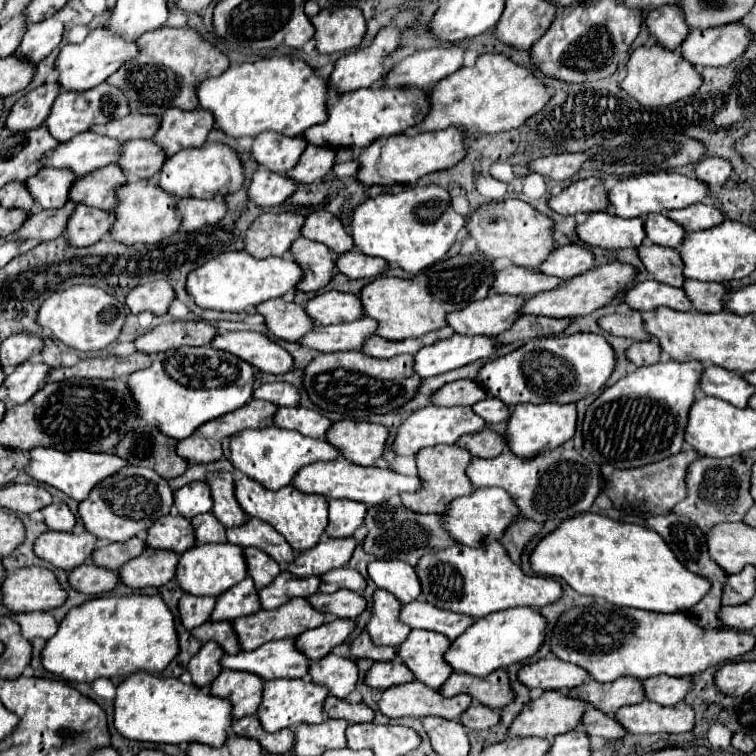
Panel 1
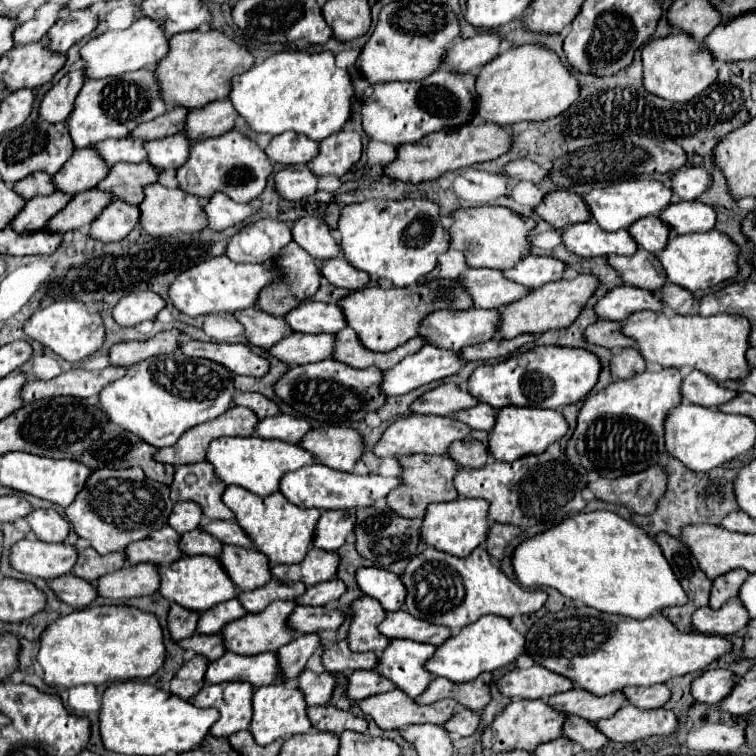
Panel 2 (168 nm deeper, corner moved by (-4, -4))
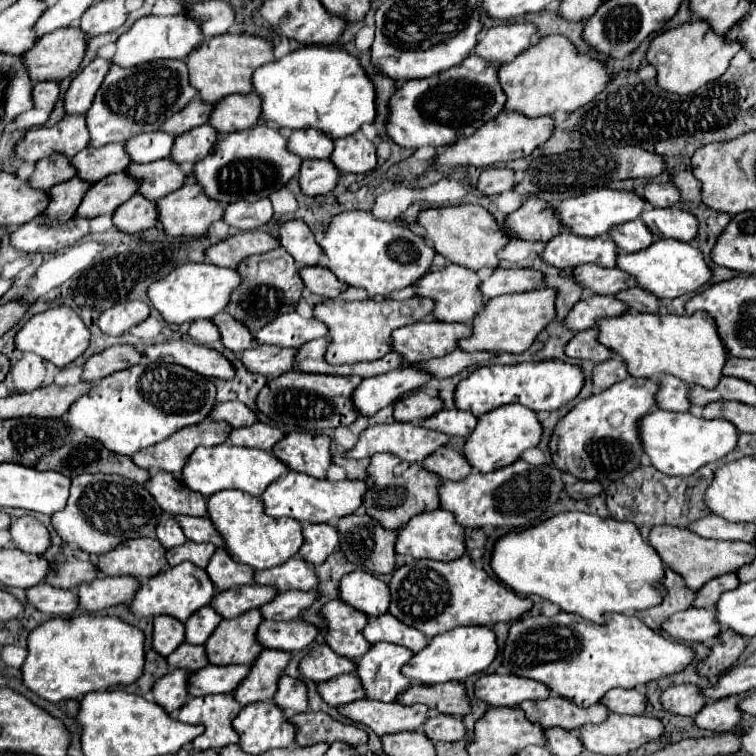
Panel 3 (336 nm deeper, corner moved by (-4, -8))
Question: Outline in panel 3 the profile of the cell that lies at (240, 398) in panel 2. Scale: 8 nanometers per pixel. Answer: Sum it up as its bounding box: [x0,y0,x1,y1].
[211,400,257,428]

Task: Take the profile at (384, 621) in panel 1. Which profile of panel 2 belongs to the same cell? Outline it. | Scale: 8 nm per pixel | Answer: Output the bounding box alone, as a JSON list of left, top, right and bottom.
[347,596,389,652]

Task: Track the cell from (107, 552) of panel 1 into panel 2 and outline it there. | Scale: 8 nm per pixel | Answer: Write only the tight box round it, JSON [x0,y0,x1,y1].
[71,548,125,582]

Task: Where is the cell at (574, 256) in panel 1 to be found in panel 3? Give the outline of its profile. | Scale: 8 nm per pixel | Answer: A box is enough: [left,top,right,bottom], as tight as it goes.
[481,268,543,300]

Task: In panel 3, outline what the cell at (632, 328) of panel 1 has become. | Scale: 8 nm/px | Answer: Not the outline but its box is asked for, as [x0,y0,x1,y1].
[565,328,615,362]

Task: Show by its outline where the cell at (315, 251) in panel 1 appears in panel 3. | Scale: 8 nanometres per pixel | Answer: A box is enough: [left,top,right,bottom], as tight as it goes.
[227,248,305,332]

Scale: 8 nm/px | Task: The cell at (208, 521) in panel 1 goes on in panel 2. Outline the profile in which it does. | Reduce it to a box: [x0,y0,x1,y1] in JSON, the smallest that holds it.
[179,530,221,556]

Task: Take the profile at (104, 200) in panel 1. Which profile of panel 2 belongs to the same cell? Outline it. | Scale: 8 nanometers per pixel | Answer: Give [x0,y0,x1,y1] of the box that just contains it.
[97,160,159,204]

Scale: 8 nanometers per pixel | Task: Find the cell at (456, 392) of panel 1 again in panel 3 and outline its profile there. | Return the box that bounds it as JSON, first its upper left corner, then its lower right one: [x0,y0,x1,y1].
[395,390,443,422]

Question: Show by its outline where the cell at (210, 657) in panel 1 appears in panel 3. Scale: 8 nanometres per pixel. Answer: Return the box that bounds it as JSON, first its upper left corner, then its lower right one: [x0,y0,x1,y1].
[153,668,193,714]

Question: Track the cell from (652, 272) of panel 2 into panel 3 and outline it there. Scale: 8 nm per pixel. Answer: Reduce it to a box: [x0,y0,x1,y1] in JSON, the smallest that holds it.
[573,264,635,294]

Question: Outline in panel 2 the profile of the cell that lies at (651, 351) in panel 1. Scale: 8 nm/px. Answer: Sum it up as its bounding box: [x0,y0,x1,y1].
[609,348,645,378]

